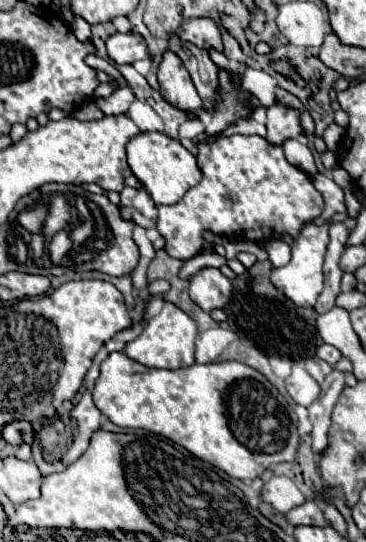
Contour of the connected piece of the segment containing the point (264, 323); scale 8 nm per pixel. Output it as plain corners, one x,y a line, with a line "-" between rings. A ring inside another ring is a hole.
256,262
252,268
248,268
242,276
236,276
232,286
234,294
230,304
224,308
228,314
228,324
238,334
246,336
260,352
268,356
282,356
288,360
306,360
312,358
316,352
316,312
308,308
308,322
302,320
294,310
294,304
280,294
268,274
272,272
272,262
-
308,338
308,342
306,342
-
304,340
304,342
302,342

